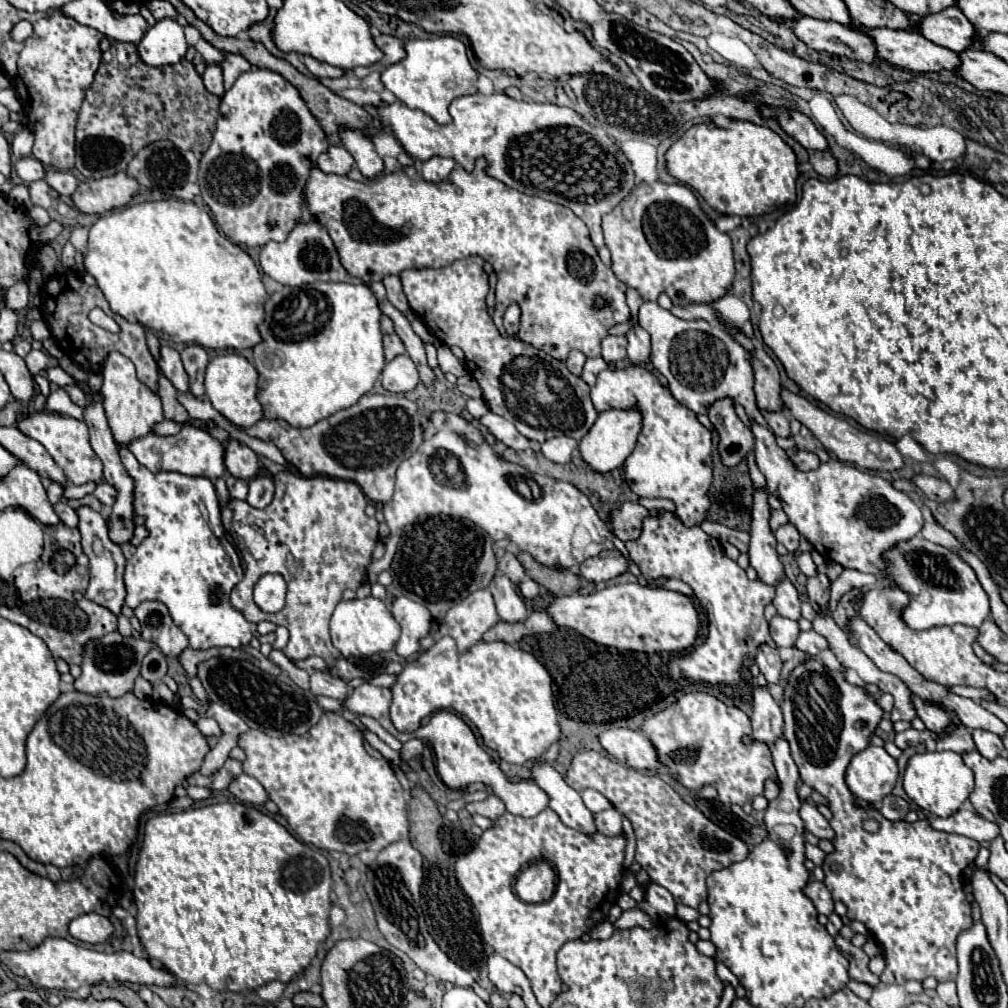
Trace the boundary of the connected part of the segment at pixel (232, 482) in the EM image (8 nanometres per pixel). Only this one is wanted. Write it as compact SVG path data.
M227 475L227 477L225 477L225 483L227 483L229 495L231 495L233 499L241 499L241 501L243 501L243 499L247 497L247 489L249 489L247 481L241 481L241 479L235 479L235 477Z

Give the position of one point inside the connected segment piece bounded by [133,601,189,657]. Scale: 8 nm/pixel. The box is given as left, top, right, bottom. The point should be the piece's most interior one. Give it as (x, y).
(156, 625)

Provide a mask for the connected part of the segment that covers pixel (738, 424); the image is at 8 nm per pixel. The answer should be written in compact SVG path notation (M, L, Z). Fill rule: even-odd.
M729 399L715 401L709 407L707 417L719 435L717 453L725 467L735 467L741 461L745 461L749 453L753 453L753 445L755 445L753 433L735 415L733 401L729 401Z

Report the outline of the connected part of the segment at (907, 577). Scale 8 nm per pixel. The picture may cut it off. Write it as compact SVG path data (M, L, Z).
M915 535L909 541L899 541L889 551L885 551L883 561L885 561L885 571L881 573L881 577L889 579L889 583L885 583L885 585L887 587L899 587L909 595L909 603L899 611L899 617L907 627L917 629L917 631L931 629L933 625L955 625L955 623L977 627L977 625L981 625L981 621L987 619L987 615L991 611L987 593L983 591L981 583L977 581L975 571L951 549L945 549L937 543L927 541L921 535Z

